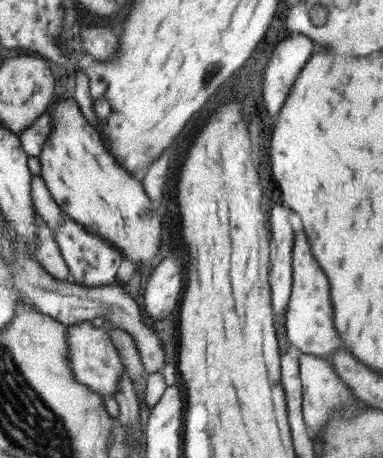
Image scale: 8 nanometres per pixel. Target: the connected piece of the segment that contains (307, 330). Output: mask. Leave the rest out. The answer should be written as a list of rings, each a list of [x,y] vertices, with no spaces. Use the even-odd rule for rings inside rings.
[[[302,231],[293,233],[291,249],[291,290],[284,315],[284,333],[290,348],[302,355],[314,355],[326,359],[336,351],[342,351],[342,341],[332,325],[330,299],[328,299],[328,281],[318,269],[316,261],[310,255],[306,237]]]

